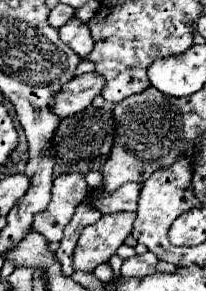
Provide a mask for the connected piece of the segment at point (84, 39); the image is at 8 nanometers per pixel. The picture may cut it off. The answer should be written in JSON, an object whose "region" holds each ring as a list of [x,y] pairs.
{"region":[[[71,19],[69,23],[65,23],[65,27],[61,27],[59,31],[59,39],[65,45],[69,45],[81,59],[85,59],[93,51],[93,45],[95,45],[89,27],[81,23],[79,19]]]}

